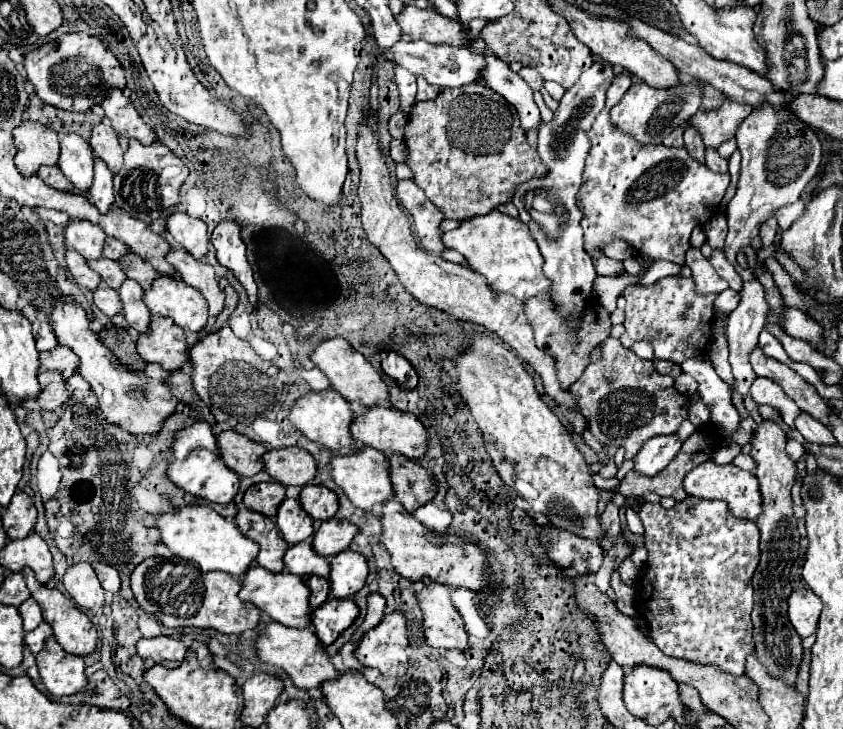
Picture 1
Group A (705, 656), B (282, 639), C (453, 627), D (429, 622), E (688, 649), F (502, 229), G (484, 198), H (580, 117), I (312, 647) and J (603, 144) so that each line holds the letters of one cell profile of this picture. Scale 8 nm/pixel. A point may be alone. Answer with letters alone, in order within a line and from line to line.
A E
B I
C D
F
G
H
J

